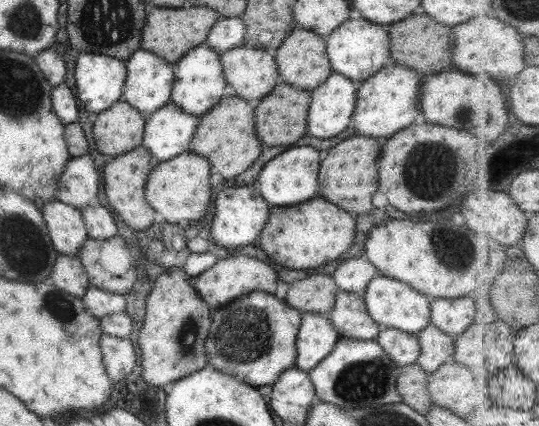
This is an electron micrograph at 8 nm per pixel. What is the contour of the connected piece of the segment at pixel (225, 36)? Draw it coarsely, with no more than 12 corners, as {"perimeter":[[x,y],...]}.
{"perimeter":[[239,16],[218,19],[203,43],[220,54],[242,45]]}

